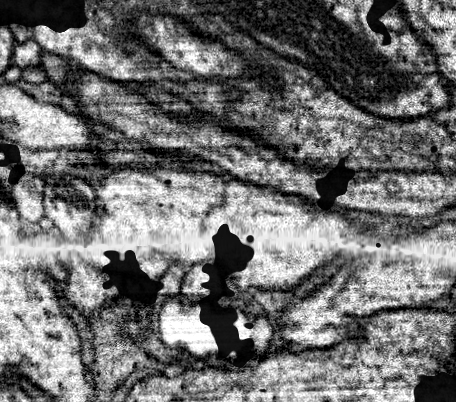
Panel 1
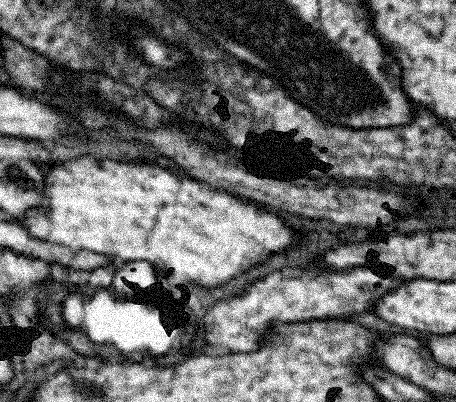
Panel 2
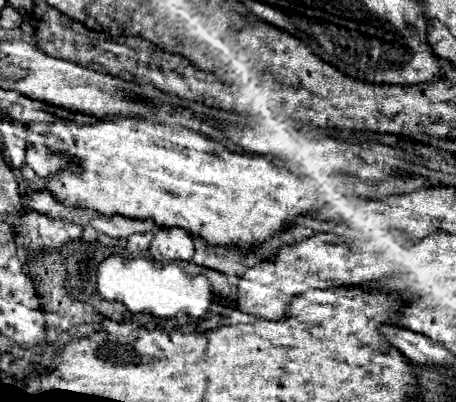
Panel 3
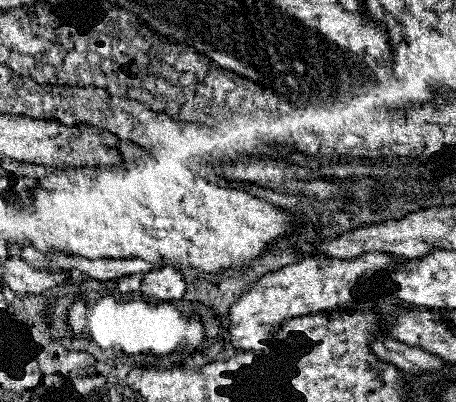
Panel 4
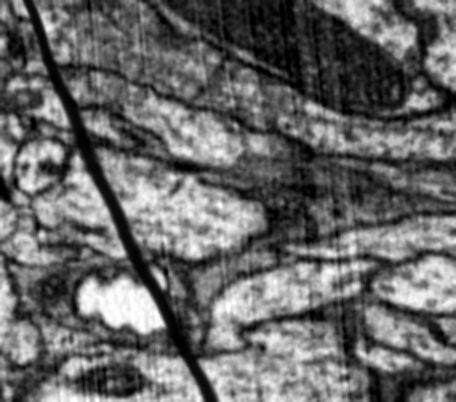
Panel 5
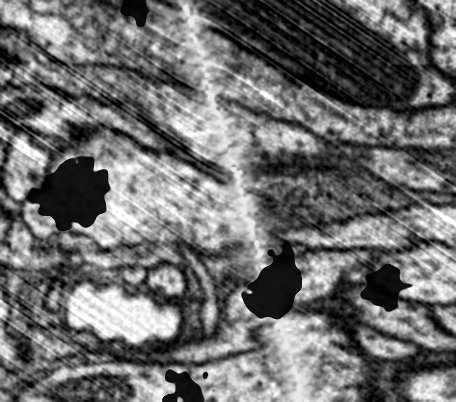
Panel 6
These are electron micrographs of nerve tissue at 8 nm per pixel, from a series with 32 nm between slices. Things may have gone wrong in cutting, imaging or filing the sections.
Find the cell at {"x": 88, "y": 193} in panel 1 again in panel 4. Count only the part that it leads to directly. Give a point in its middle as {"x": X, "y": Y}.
{"x": 6, "y": 200}

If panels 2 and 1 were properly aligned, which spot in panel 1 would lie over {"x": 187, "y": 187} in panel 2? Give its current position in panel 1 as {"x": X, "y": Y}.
{"x": 234, "y": 187}

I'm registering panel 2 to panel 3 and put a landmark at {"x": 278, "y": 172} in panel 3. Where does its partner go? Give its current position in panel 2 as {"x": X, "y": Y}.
{"x": 241, "y": 206}

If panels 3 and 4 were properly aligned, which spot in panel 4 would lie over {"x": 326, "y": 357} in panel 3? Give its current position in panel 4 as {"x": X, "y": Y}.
{"x": 326, "y": 380}

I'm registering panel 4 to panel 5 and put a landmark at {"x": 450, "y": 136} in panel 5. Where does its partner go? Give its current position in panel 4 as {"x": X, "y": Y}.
{"x": 449, "y": 127}

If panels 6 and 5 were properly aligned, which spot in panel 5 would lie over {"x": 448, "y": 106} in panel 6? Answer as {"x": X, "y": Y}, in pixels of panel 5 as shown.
{"x": 443, "y": 115}

